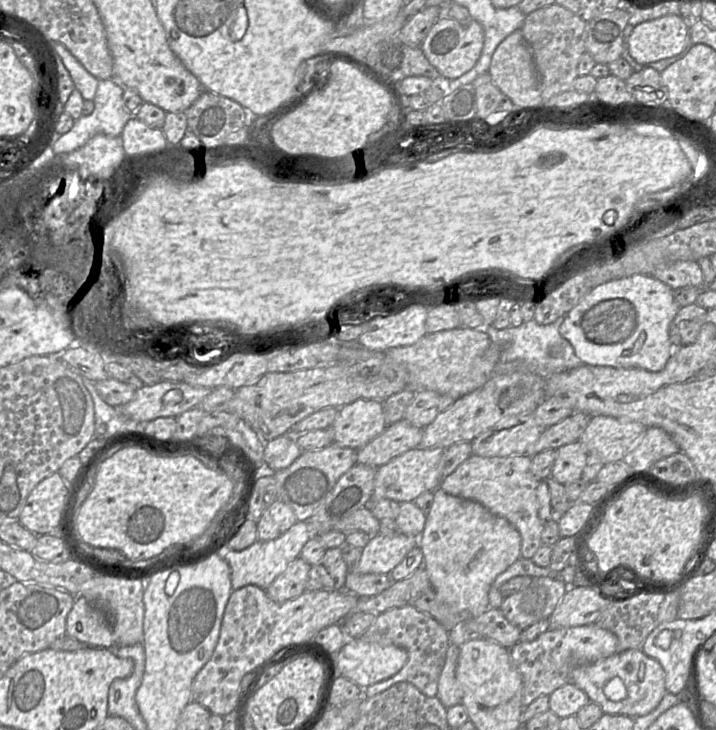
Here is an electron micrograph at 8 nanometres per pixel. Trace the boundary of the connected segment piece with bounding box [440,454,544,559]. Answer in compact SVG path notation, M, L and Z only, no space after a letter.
M472 454L442 480L440 488L452 496L473 500L506 519L521 535L521 557L531 559L542 546L544 525L538 517L537 486L540 480L530 471L528 454L508 457L481 457Z

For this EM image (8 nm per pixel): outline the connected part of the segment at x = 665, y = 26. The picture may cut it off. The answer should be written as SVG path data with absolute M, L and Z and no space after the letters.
M673 14L634 26L628 39L629 53L639 64L673 57L692 45L687 19Z

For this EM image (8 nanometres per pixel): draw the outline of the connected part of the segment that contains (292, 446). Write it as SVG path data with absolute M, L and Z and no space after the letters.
M293 434L278 436L265 444L265 470L277 472L290 466L301 454L302 449Z

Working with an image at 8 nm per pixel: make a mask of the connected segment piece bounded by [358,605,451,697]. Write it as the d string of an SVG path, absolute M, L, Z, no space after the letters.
M413 605L393 608L377 614L376 620L359 637L362 641L382 646L394 645L408 653L405 665L392 677L363 689L362 697L375 696L399 682L413 684L427 697L434 697L445 664L447 649L451 643L450 633L433 617L419 611Z

